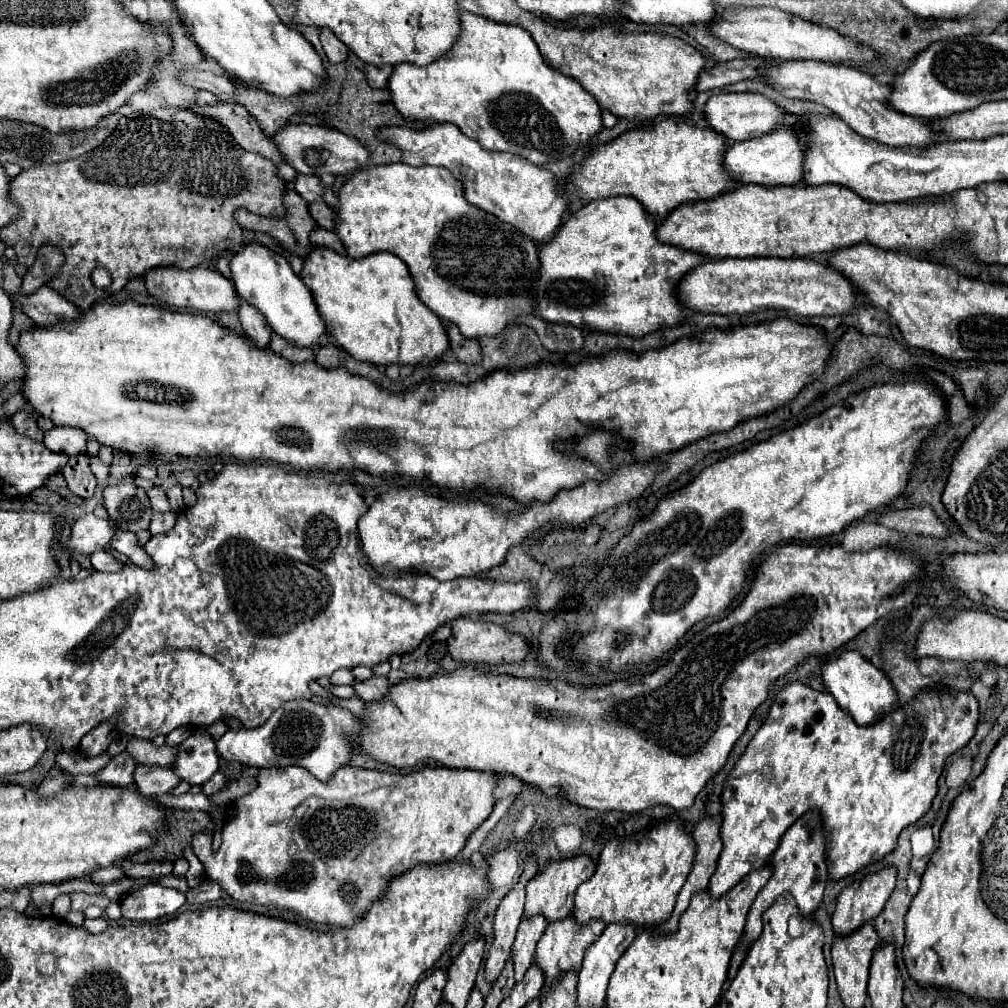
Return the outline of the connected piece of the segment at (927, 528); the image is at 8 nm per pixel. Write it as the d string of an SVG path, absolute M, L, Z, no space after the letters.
M930 506L922 508L910 508L910 510L890 510L886 514L880 514L878 524L900 530L904 534L922 534L922 536L934 536L934 538L948 538L950 530L948 526L934 514Z

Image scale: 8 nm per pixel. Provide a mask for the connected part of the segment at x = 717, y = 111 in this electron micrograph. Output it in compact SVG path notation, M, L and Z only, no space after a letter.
M730 92L730 94L714 94L706 106L704 106L706 118L710 122L710 126L724 134L728 140L732 142L740 142L740 140L750 140L754 136L772 132L778 128L780 118L786 114L786 110L782 110L776 102L772 102L770 98L766 98L764 94L756 94L756 92Z

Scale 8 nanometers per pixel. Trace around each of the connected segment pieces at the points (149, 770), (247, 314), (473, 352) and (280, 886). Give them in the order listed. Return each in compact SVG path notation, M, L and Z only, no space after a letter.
M138 764L134 772L134 782L138 792L144 796L162 796L176 788L180 782L178 774L174 774L172 766L150 766L150 764Z
M246 302L240 304L238 316L240 316L240 322L242 322L244 334L256 344L256 348L260 348L260 350L268 348L270 338L272 338L272 328L266 324L266 318Z
M448 326L448 338L450 338L450 348L460 362L464 362L464 364L480 364L482 362L482 352L480 352L478 340L476 342L466 340L454 326Z
M298 766L264 768L264 770L260 770L260 776L258 776L258 788L252 794L248 794L248 796L244 796L244 798L240 798L232 804L230 820L226 820L224 828L222 828L222 846L220 846L220 850L212 856L208 834L196 834L192 846L194 846L194 854L198 856L198 860L204 866L206 876L214 882L220 882L224 892L228 896L232 896L234 900L264 904L264 906L270 906L270 908L286 908L286 910L292 910L292 912L300 914L302 918L308 918L314 924L352 926L366 912L366 908L372 904L372 900L376 900L384 892L390 878L394 878L400 872L406 872L406 870L410 870L418 864L442 864L442 862L454 860L460 854L460 850L464 848L466 838L490 816L490 812L496 804L494 790L498 788L498 784L500 784L500 776L494 774L494 772L456 770L456 768L446 768L446 766L426 766L426 768L418 770L416 774L414 772L412 774L394 774L394 772L380 772L380 770L344 766L328 782L314 780L314 776L310 776L310 772L306 772L304 768L298 768Z

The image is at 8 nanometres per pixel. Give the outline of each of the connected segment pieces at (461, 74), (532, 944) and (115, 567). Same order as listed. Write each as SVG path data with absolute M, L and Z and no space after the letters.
M462 12L462 34L446 56L422 68L414 64L394 66L388 90L394 106L406 120L456 124L466 136L478 140L482 148L490 152L510 152L538 166L572 156L582 144L588 144L588 140L604 128L600 106L594 98L584 92L574 78L562 76L550 68L542 60L536 42L526 30L498 24L470 12Z
M536 916L532 920L522 920L518 926L518 934L512 946L512 962L514 962L514 978L516 982L522 980L522 976L526 974L526 970L530 968L532 960L534 960L534 952L536 952L536 944L540 940L540 936L546 930L546 920L542 916Z
M104 550L94 552L90 556L90 562L92 562L94 570L98 570L98 572L120 572L124 568L122 562L118 562L110 552L104 552Z

